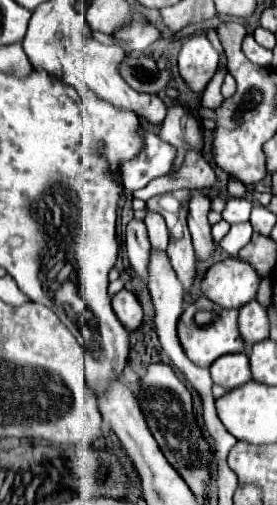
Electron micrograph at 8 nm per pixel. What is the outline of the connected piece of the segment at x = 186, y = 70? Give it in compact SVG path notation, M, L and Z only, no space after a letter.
M194 36L190 40L184 40L178 56L178 70L192 92L200 94L212 80L216 68L218 54L206 36Z

